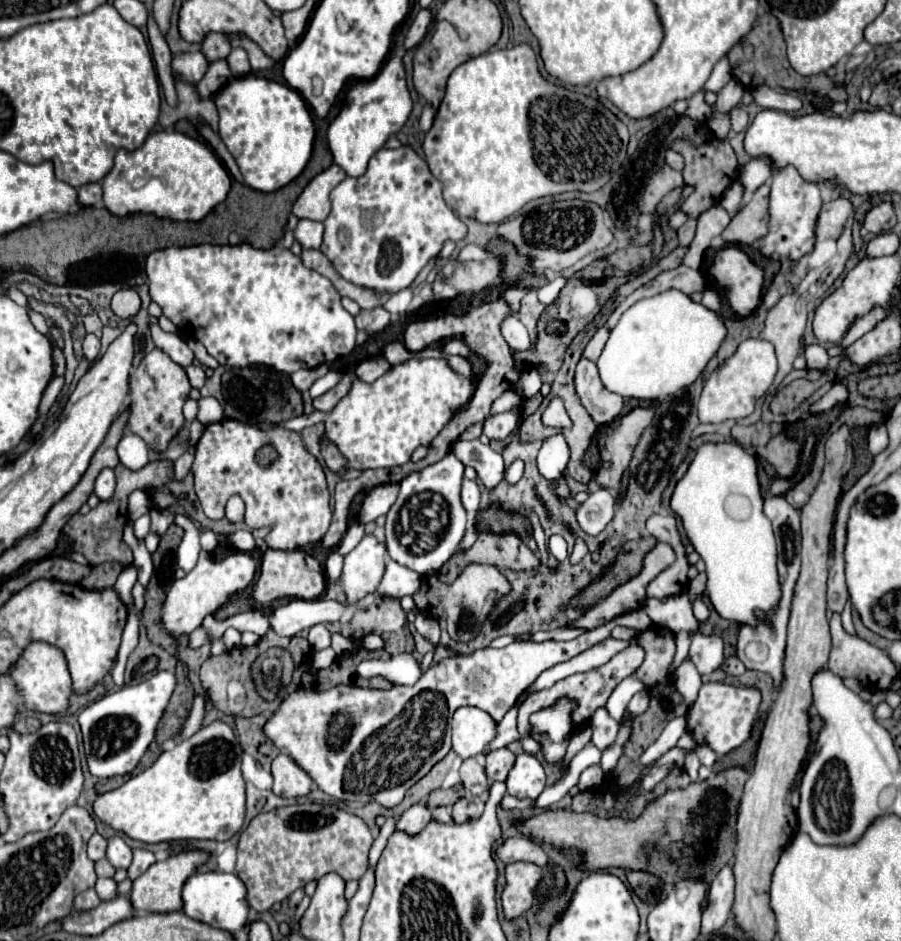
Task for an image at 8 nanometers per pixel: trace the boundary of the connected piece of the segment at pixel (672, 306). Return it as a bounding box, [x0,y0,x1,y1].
[597,290,727,400]

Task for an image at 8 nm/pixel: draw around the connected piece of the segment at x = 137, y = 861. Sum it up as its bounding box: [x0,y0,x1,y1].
[129,848,155,880]

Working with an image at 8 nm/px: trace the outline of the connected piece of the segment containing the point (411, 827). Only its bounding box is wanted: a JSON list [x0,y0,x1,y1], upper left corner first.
[397,802,431,834]

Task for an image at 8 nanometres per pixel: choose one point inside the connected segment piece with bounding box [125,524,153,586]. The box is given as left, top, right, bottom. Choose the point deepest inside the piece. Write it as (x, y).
(143, 563)

